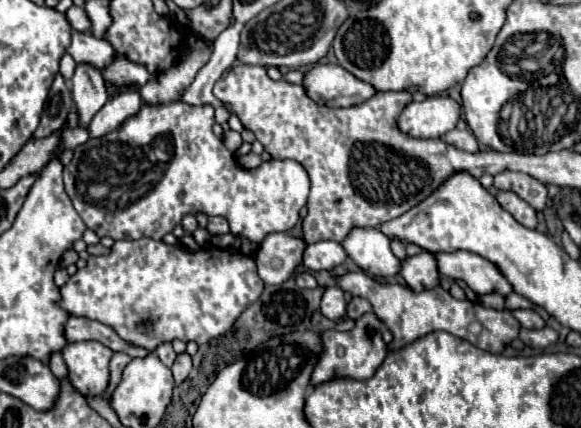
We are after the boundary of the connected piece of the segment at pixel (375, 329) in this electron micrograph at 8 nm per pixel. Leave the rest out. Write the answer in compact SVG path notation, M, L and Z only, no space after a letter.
M367 313L357 319L355 327L351 331L325 331L323 333L323 343L325 343L325 353L319 357L319 363L311 375L311 385L319 385L323 381L329 381L333 377L353 377L353 379L369 379L383 359L387 357L387 343L381 337L381 327L383 321L375 313Z

